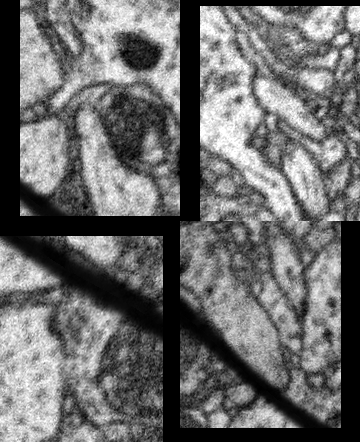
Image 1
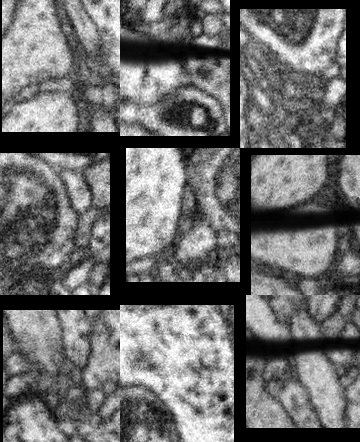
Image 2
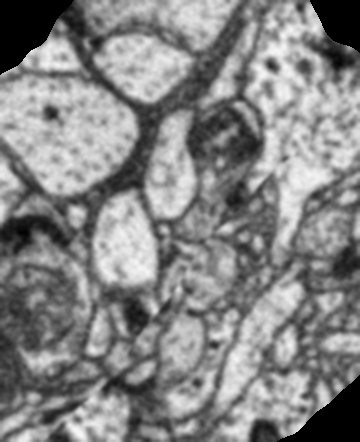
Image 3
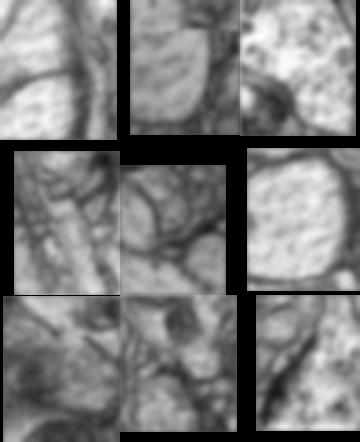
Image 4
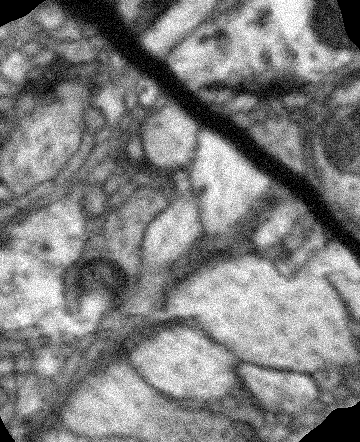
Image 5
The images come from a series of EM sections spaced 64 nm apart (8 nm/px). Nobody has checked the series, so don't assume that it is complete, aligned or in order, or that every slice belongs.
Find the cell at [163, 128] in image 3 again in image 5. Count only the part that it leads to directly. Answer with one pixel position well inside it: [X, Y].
[175, 226]

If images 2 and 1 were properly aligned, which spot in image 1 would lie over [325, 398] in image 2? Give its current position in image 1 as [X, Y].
[293, 279]

